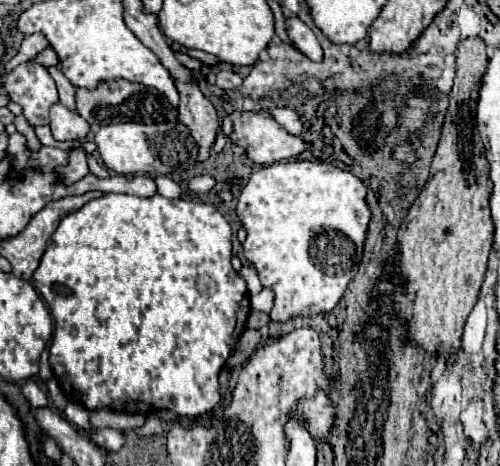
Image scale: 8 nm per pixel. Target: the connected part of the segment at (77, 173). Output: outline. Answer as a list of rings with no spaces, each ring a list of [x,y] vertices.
[[[76,147],[70,151],[70,159],[68,159],[68,165],[60,169],[62,173],[62,179],[66,185],[72,185],[74,181],[80,181],[84,175],[90,173],[88,169],[88,163],[86,163],[86,153],[82,147]]]

